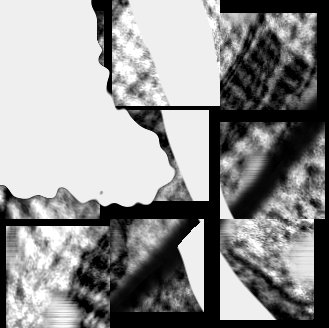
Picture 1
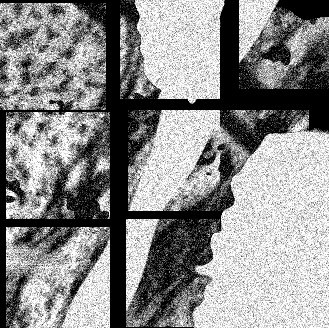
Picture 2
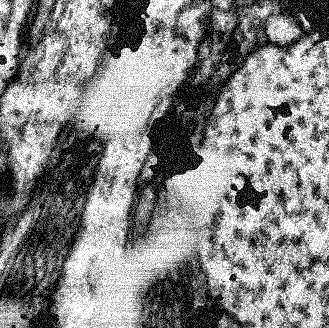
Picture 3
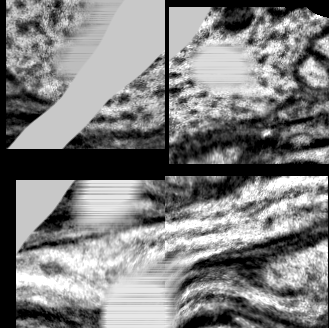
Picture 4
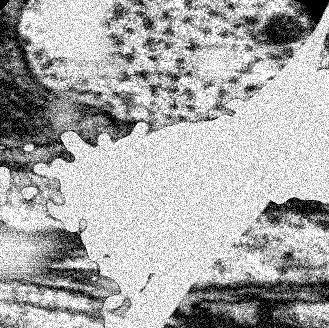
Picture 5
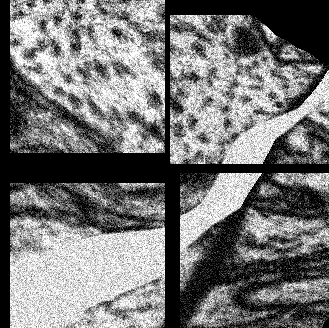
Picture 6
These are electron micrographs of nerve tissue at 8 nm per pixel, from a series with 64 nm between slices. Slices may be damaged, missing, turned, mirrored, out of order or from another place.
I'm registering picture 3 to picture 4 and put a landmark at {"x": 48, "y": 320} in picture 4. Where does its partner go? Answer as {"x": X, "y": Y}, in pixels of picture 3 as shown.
{"x": 34, "y": 296}

